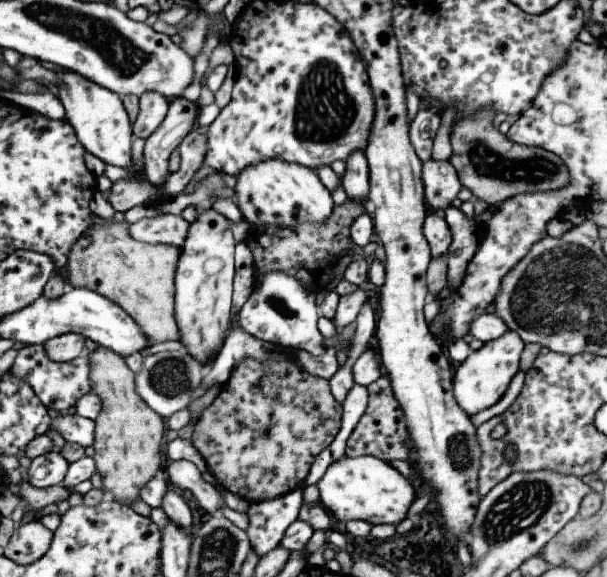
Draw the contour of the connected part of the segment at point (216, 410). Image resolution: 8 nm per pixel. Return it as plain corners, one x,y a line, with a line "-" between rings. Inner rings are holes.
244,358
234,367
232,375
230,375
224,387
222,387
220,394
210,406
203,410
203,413
197,419
197,422
194,424
191,442
205,459
208,471
217,479
217,483
222,489
231,491
250,503
265,502
266,500
281,498
282,495
286,495
298,489
298,487
302,487
302,483
306,479
306,475
308,475
310,466
314,459
316,459
316,455
323,449
326,449
326,447
329,447
334,437
336,437
336,433
340,429
341,417
342,404
332,395
329,380
309,374
296,360
293,361
292,358
270,358
263,362
254,358

